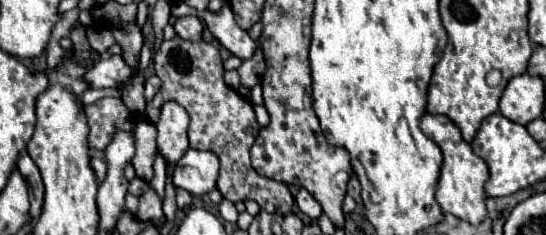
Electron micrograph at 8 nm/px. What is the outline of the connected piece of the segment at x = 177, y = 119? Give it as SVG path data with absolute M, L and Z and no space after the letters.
M166 101L160 109L160 119L156 123L158 129L158 149L166 161L176 163L188 151L188 115L182 105L176 101Z

